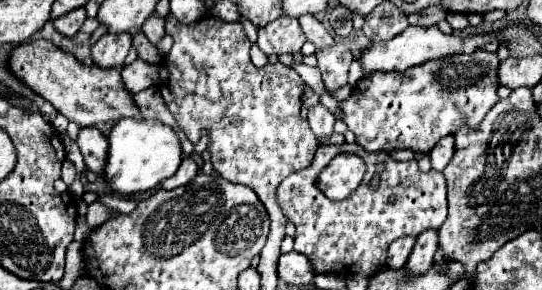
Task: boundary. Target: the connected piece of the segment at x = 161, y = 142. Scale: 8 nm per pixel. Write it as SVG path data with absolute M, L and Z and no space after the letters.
M119 120L109 134L109 150L103 168L103 178L111 192L121 196L133 196L139 192L153 190L161 180L173 176L181 164L181 144L177 134L155 120Z

